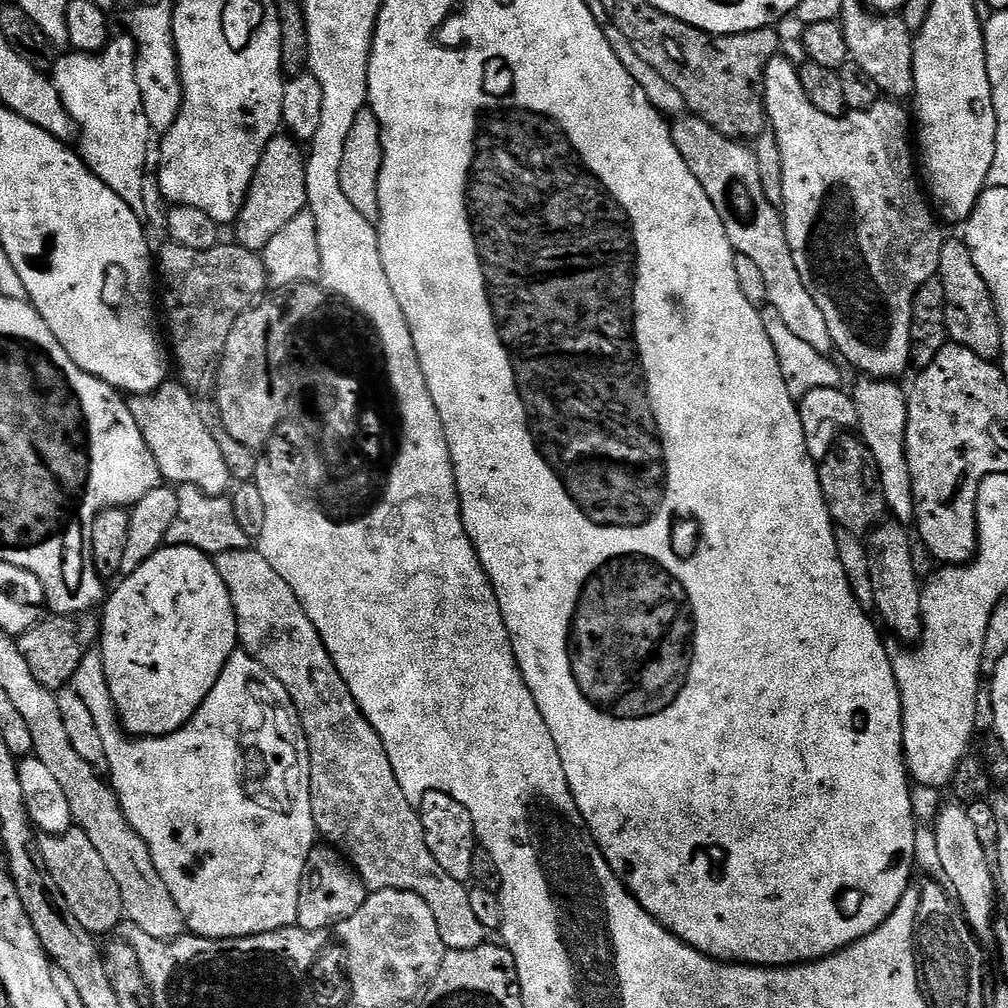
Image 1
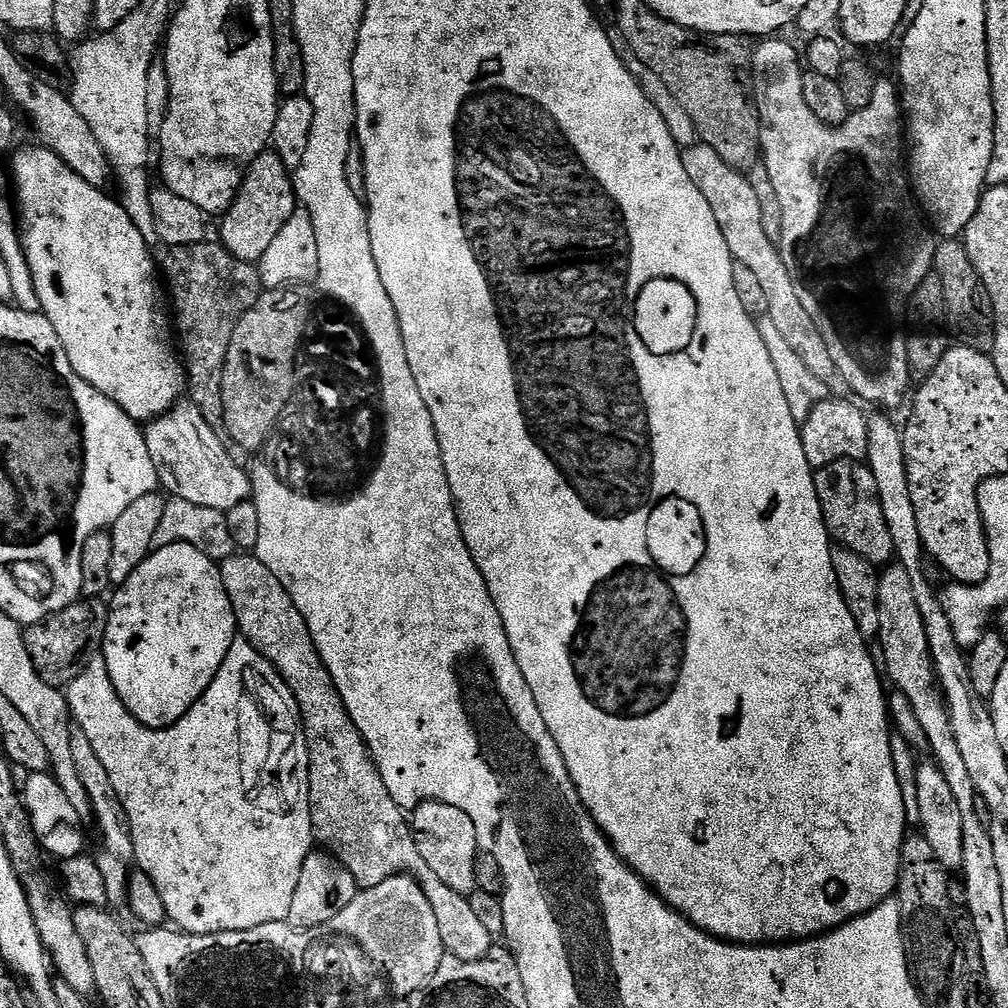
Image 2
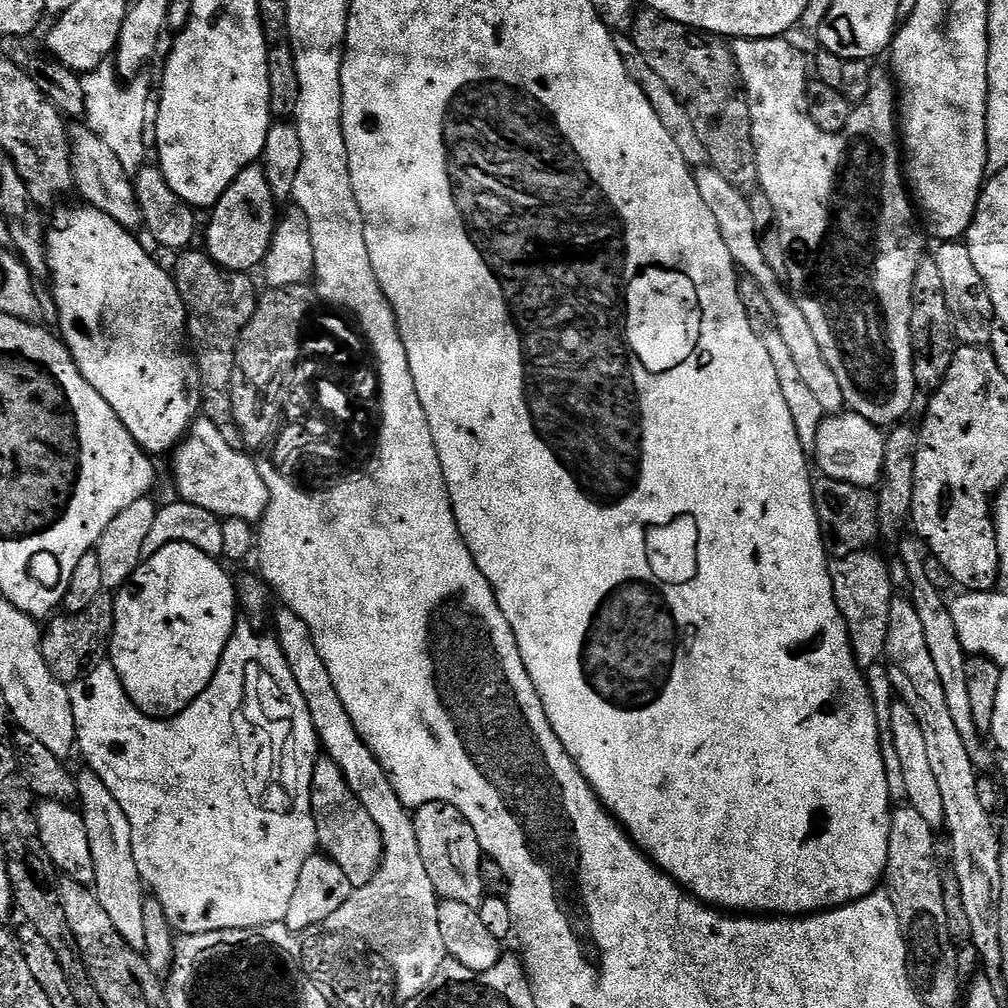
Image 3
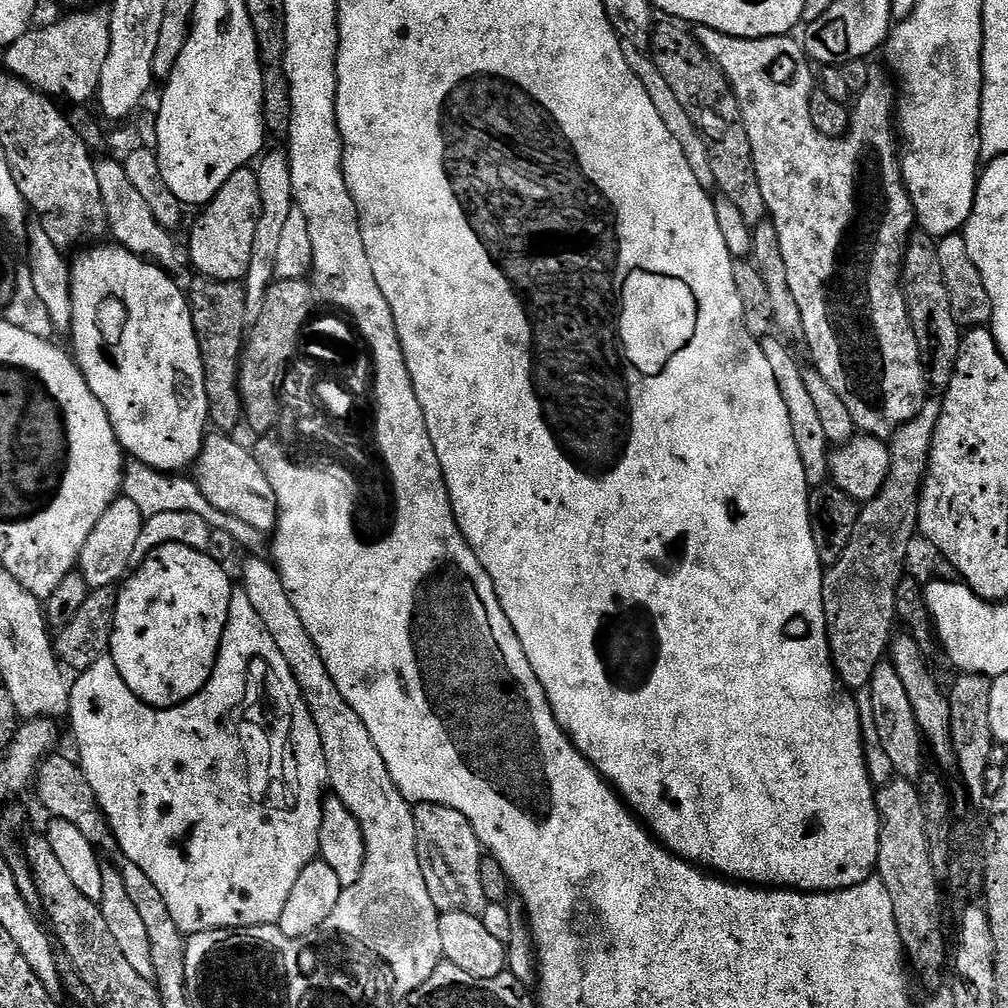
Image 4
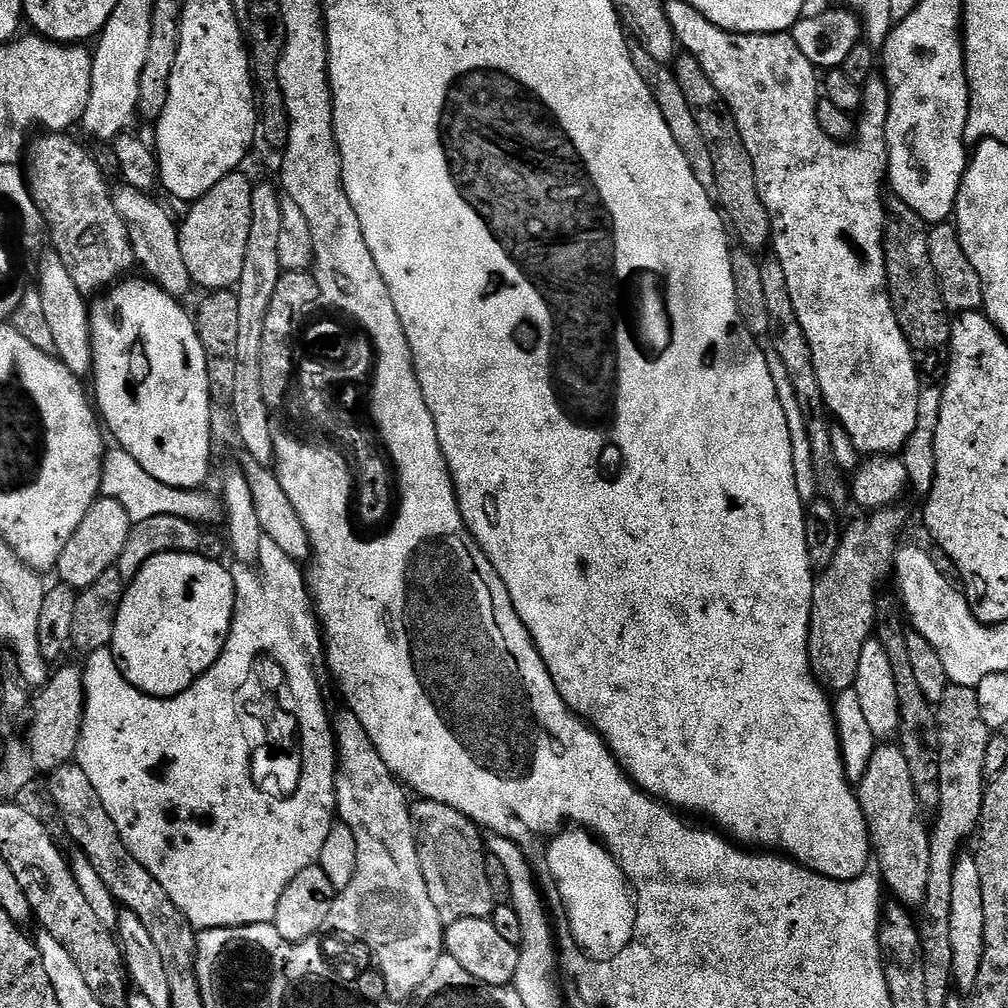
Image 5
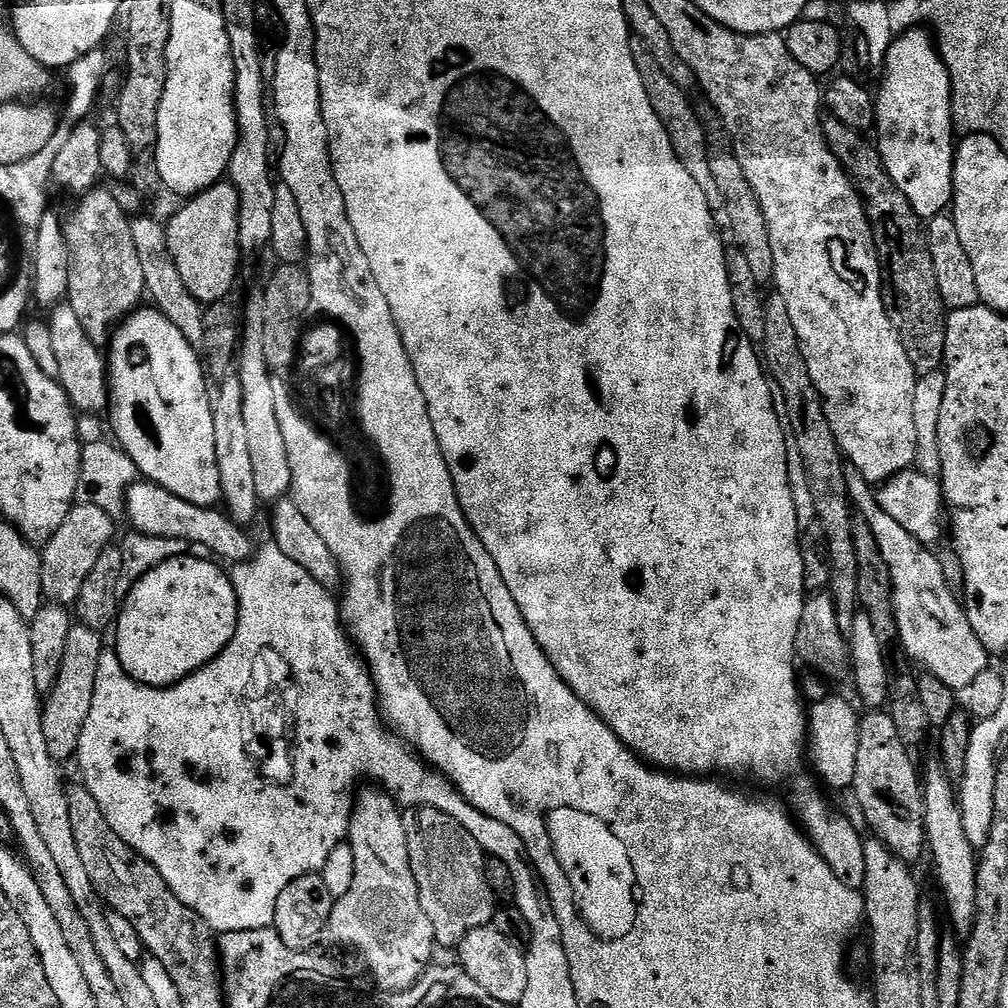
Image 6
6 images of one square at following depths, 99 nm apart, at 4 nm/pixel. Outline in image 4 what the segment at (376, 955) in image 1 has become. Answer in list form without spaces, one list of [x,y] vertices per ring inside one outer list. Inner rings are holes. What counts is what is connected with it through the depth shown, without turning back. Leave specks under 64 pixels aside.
[[[249,555],[244,564],[244,584],[242,591],[250,602],[254,602],[254,610],[258,610],[258,618],[270,630],[274,642],[278,642],[278,650],[282,650],[282,658],[292,668],[294,678],[304,695],[304,706],[310,710],[314,724],[318,726],[322,738],[322,750],[326,754],[328,763],[328,783],[331,791],[358,818],[364,834],[366,858],[362,866],[362,874],[354,886],[344,890],[338,898],[338,906],[334,906],[330,918],[326,918],[332,928],[344,928],[354,936],[360,936],[367,944],[372,944],[388,960],[392,960],[392,968],[396,968],[398,990],[409,992],[436,968],[436,956],[440,956],[440,939],[438,934],[441,913],[437,912],[434,902],[430,898],[430,890],[426,890],[426,878],[422,874],[420,855],[416,845],[416,814],[413,805],[408,803],[394,786],[394,778],[390,778],[390,770],[386,770],[386,762],[382,762],[382,754],[378,754],[378,746],[374,746],[374,738],[370,738],[370,730],[358,718],[358,714],[351,708],[350,702],[342,698],[338,686],[334,686],[334,678],[330,678],[330,670],[326,670],[326,662],[322,662],[322,654],[318,646],[314,646],[314,638],[310,638],[306,626],[302,626],[302,618],[298,610],[294,610],[294,602],[290,602],[290,594],[286,594],[286,586],[282,586],[282,578],[278,574],[276,565],[267,559]]]

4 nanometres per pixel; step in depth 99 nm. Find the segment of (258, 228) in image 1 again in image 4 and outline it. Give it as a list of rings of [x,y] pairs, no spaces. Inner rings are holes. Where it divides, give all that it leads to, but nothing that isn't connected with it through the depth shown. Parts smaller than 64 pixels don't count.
[[[251,167],[239,168],[234,170],[234,174],[230,174],[230,178],[226,178],[226,186],[222,186],[222,190],[218,190],[218,194],[214,194],[214,198],[206,205],[203,205],[200,217],[192,224],[192,233],[188,236],[188,256],[192,259],[192,264],[197,268],[201,277],[209,280],[235,280],[243,281],[244,276],[248,272],[250,266],[250,252],[254,250],[254,236],[258,231],[258,218],[262,214],[262,194],[258,194],[258,178],[255,171]]]

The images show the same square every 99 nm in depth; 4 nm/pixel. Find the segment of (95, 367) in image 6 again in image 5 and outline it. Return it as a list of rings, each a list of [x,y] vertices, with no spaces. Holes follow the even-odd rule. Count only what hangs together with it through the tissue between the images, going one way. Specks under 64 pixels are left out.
[[[46,248],[40,256],[36,287],[42,298],[45,321],[56,345],[57,359],[75,376],[87,377],[92,370],[92,333],[89,330],[88,302],[71,281],[62,258],[51,248]]]

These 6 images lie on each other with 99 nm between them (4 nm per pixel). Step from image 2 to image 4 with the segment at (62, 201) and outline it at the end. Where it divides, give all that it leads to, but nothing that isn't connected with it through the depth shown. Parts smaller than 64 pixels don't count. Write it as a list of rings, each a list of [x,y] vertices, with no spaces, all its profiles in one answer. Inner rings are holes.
[[[115,242],[85,247],[80,254],[70,264],[73,296],[70,336],[76,365],[98,402],[102,402],[125,453],[133,461],[145,463],[160,472],[183,473],[199,458],[206,439],[204,427],[207,429],[210,424],[206,378],[189,297],[161,265],[136,256]]]

